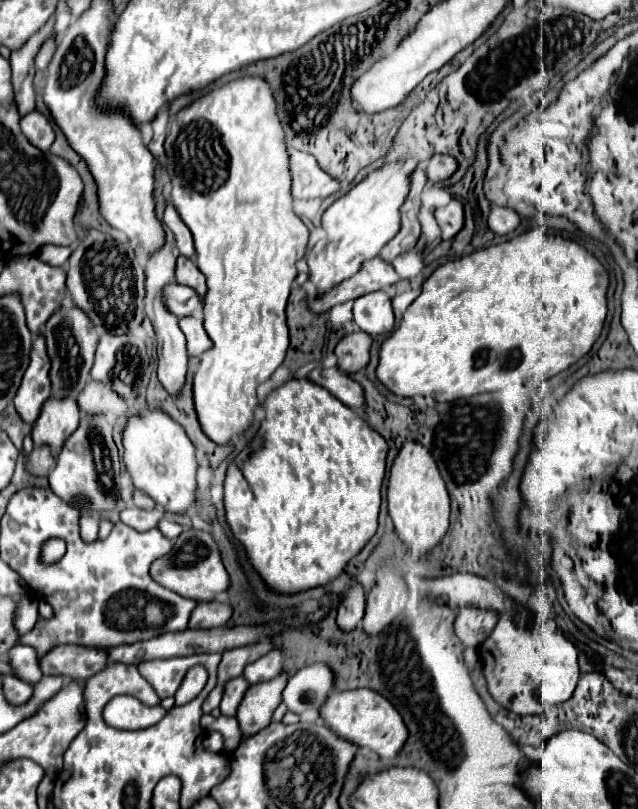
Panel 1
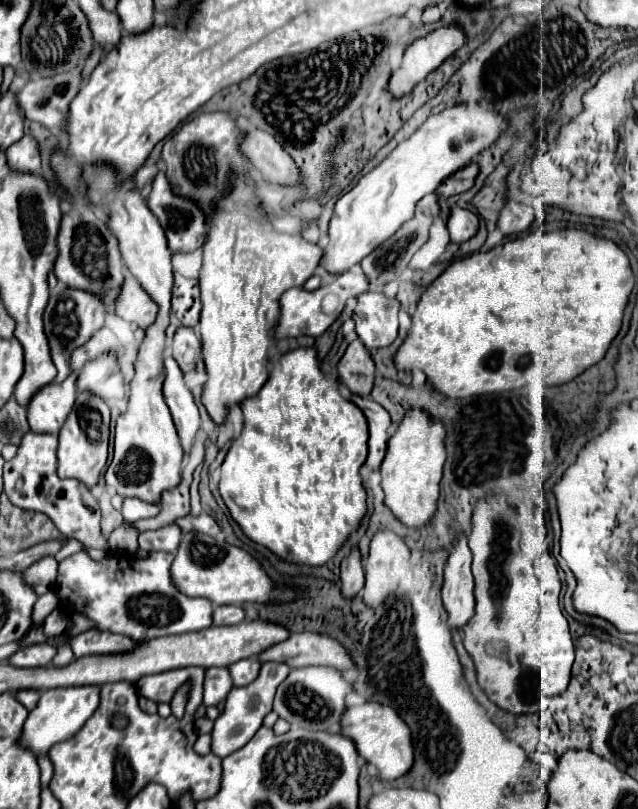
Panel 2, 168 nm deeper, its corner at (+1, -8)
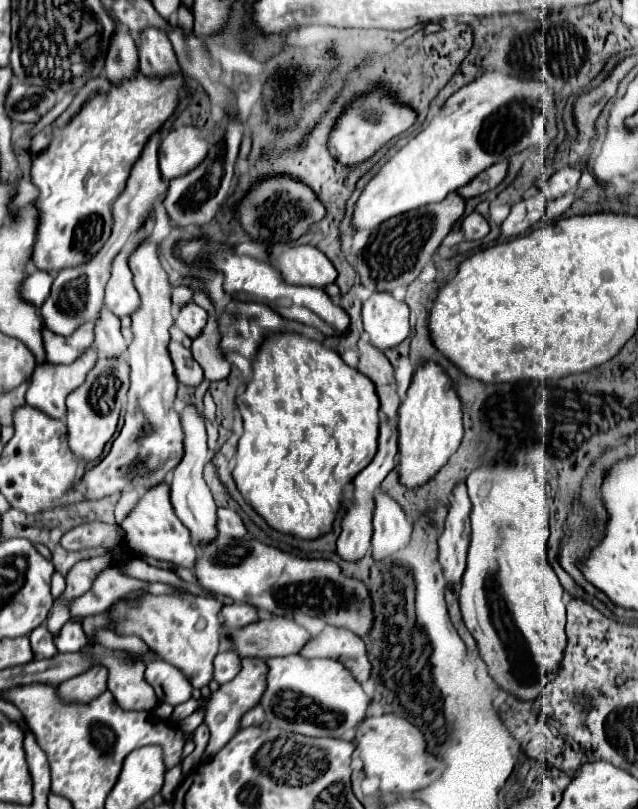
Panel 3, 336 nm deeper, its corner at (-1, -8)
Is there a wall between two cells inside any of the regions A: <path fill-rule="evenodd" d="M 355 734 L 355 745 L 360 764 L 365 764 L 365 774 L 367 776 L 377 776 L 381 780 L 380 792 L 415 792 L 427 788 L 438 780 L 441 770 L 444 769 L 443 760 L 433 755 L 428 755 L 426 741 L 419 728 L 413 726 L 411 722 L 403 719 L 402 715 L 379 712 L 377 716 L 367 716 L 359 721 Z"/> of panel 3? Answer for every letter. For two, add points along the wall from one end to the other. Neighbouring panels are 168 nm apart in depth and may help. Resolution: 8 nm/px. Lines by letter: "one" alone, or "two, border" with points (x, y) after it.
A: one

